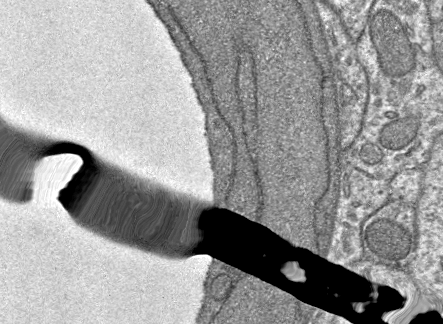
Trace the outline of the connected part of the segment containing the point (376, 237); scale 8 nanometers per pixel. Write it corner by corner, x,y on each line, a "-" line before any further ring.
392,200
370,215
363,222
361,231
366,262
393,269
406,269
415,252
415,216
415,205

